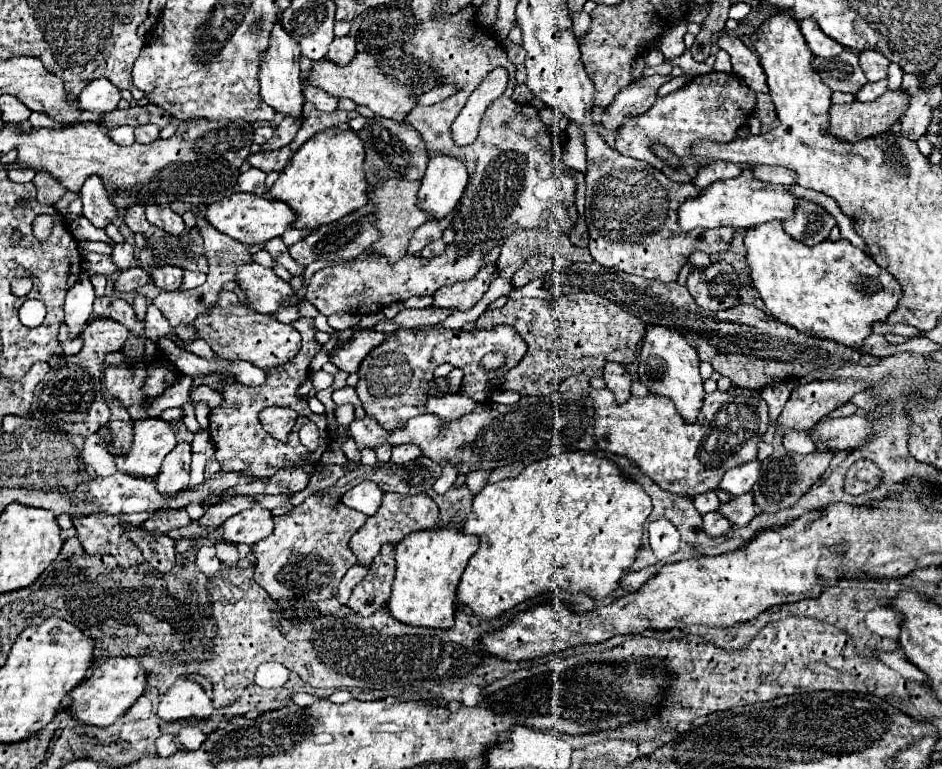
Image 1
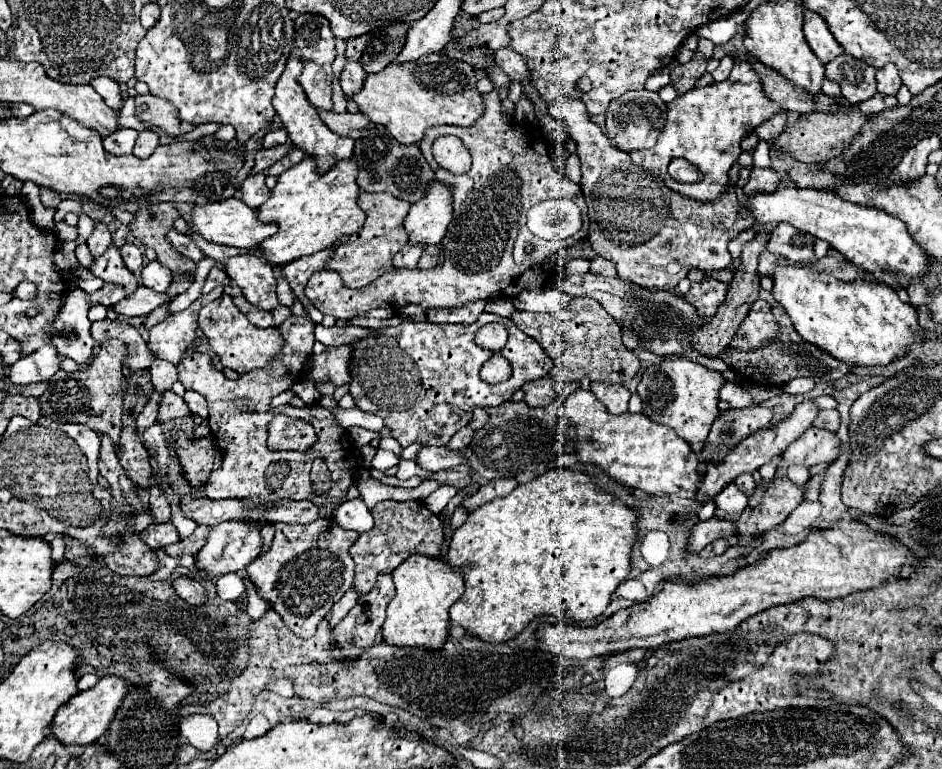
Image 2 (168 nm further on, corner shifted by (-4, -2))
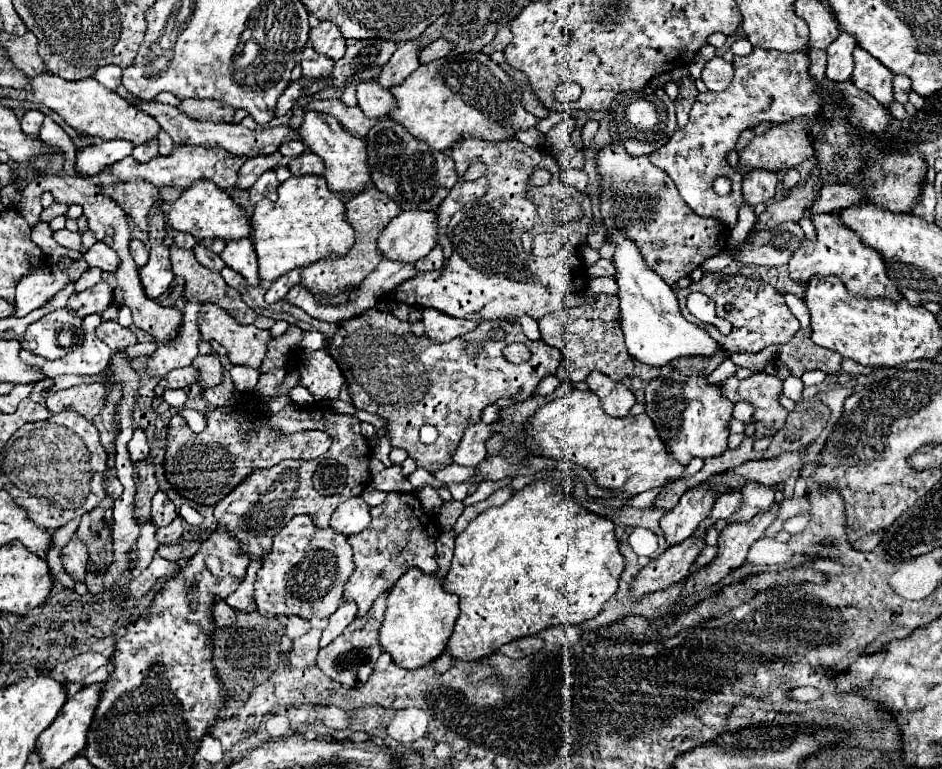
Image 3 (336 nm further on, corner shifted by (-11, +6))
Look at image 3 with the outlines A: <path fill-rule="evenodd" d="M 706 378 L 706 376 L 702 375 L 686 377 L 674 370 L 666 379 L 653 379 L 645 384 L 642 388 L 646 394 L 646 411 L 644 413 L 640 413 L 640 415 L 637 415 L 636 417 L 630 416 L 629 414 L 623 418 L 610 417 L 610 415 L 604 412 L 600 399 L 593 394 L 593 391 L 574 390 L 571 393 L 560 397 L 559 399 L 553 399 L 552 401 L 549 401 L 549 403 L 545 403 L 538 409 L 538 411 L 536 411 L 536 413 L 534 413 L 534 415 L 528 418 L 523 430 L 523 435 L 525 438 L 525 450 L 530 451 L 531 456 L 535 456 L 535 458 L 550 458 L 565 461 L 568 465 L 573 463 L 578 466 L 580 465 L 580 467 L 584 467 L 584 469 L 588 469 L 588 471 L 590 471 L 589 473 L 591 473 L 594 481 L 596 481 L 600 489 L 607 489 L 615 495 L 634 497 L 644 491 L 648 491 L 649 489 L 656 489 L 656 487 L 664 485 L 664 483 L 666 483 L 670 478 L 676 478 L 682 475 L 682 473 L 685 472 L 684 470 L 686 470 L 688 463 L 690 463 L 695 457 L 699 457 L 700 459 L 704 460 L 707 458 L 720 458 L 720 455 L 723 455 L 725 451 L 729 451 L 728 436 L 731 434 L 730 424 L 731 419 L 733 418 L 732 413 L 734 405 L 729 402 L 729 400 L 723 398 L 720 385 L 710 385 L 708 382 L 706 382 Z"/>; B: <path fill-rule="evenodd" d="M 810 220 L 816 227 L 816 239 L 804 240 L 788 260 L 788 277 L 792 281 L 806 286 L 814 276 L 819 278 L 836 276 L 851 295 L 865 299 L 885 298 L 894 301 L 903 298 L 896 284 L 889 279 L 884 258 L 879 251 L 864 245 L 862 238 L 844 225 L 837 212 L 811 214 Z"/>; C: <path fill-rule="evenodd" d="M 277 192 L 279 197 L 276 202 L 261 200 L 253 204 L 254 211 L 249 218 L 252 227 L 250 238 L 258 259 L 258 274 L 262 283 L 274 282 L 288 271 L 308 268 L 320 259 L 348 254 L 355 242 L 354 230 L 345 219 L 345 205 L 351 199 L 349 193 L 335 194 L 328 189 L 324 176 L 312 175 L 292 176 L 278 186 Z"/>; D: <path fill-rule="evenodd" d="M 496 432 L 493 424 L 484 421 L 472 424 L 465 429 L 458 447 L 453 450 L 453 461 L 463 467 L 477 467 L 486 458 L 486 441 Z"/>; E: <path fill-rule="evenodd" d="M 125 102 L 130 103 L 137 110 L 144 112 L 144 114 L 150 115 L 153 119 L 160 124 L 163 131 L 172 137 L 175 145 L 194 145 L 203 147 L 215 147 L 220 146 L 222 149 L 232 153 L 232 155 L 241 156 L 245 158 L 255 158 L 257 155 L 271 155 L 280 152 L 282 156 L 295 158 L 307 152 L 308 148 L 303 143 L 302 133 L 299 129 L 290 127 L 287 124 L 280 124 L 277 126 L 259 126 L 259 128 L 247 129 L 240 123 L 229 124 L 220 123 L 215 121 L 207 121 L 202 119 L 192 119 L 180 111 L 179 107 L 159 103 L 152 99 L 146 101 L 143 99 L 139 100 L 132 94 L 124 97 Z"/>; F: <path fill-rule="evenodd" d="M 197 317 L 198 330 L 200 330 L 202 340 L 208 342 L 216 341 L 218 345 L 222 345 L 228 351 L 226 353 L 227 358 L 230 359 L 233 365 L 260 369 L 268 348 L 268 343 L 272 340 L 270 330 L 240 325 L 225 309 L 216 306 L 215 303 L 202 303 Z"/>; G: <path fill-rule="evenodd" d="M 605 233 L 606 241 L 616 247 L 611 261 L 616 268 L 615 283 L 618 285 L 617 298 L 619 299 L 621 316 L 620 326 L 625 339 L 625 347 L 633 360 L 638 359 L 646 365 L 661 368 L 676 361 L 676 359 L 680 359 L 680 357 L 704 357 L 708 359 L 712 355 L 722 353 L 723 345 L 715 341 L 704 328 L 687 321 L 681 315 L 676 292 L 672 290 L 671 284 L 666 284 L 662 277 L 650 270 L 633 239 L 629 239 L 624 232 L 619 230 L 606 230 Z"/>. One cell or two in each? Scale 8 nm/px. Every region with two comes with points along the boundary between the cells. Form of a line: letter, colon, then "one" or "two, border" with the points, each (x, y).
A: two, border (645, 411), (645, 414), (655, 426), (656, 433), (667, 452), (681, 465), (685, 466)
B: one
C: one
D: one
E: two, border (302, 140), (295, 139), (285, 142), (278, 149), (279, 151)
F: one
G: one

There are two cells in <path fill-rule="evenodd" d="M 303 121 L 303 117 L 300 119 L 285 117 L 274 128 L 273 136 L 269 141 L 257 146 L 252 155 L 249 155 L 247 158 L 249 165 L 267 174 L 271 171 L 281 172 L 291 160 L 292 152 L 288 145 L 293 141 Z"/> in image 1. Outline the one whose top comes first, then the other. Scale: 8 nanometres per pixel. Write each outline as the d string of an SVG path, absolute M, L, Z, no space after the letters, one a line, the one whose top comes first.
M285 117L285 119L283 119L281 123L274 128L273 136L269 138L269 141L265 141L265 143L257 146L256 151L275 151L288 146L291 144L291 141L293 141L303 121L303 117L300 119Z
M285 146L282 149L275 151L258 152L254 150L252 155L249 155L247 161L251 167L261 169L265 173L271 173L271 171L281 172L287 165L287 162L291 160L292 152L289 146Z

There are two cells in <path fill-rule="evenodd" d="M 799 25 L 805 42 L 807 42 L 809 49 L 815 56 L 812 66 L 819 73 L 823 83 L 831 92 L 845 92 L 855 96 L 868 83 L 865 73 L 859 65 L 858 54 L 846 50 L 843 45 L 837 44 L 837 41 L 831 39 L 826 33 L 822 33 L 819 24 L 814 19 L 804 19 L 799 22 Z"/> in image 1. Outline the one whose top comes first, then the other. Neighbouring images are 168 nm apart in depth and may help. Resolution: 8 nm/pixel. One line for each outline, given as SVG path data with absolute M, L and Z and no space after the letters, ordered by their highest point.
M804 19L799 22L801 34L811 49L814 56L832 58L845 50L843 45L831 39L826 33L822 33L819 24L814 19Z
M845 49L832 58L815 56L812 66L831 92L845 92L855 96L868 83L859 65L858 54L854 51Z

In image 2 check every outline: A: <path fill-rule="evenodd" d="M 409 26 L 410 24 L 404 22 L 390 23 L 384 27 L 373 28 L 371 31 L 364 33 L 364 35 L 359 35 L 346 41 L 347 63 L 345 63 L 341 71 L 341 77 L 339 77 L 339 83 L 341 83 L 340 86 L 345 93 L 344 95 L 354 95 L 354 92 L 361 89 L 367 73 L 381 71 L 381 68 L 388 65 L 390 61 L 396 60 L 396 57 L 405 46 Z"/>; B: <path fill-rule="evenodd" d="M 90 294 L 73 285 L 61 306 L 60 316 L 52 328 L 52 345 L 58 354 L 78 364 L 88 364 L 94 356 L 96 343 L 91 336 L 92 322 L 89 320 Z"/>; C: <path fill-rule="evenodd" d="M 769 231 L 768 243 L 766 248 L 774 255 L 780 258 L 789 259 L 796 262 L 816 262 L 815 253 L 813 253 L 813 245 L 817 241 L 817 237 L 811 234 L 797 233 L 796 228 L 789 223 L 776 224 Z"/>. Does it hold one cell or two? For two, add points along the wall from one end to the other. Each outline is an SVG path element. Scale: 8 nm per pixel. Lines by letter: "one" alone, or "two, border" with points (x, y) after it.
A: two, border (347, 58), (355, 58), (367, 72)
B: one
C: one

